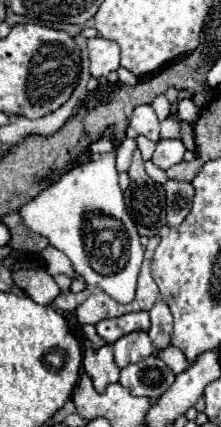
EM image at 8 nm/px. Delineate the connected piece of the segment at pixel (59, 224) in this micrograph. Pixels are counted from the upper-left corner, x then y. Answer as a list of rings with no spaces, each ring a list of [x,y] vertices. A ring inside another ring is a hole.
[[[109,128],[99,142],[91,144],[91,162],[87,162],[85,166],[79,166],[71,172],[67,172],[55,186],[49,186],[47,190],[43,190],[39,196],[35,196],[33,200],[29,200],[25,206],[19,208],[19,216],[23,218],[25,226],[31,228],[35,234],[41,234],[49,240],[51,246],[55,246],[57,250],[65,252],[69,256],[69,260],[73,262],[73,268],[77,274],[83,276],[83,280],[91,286],[91,288],[101,288],[103,292],[107,292],[115,302],[119,304],[129,304],[135,300],[135,288],[137,288],[137,276],[139,276],[139,268],[143,262],[143,248],[141,248],[141,240],[137,234],[135,224],[131,222],[125,202],[123,202],[123,192],[117,184],[117,168],[115,168],[115,144],[113,144],[113,128]],[[89,214],[103,214],[103,216],[111,216],[123,222],[123,232],[97,232],[97,240],[85,240],[85,232],[83,226],[89,218]]]

